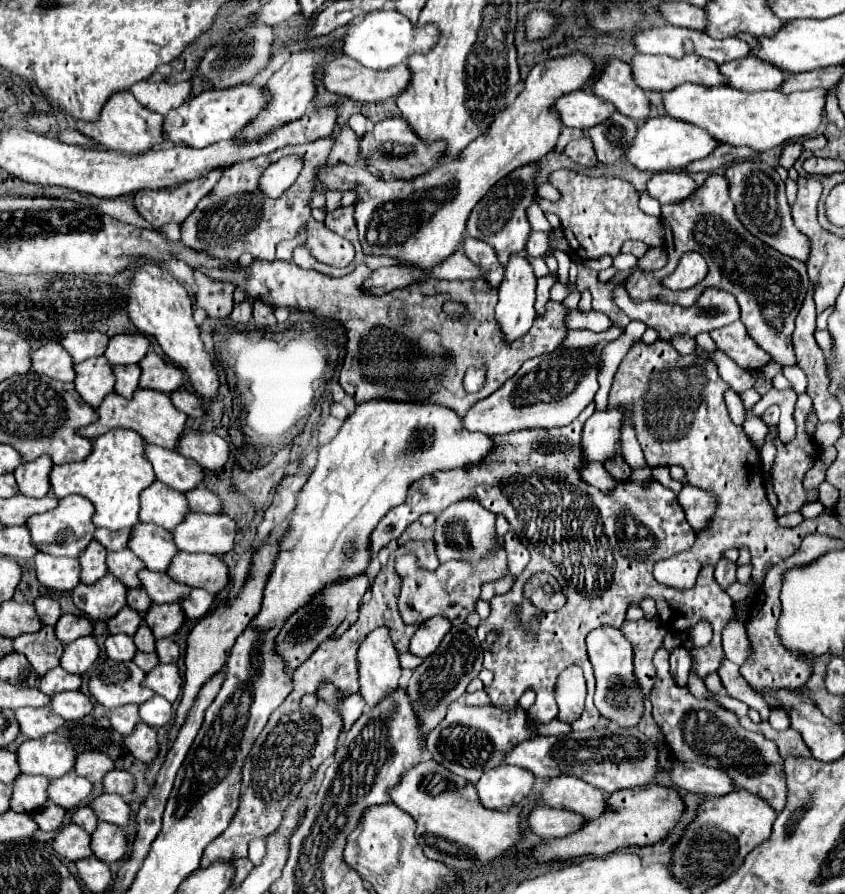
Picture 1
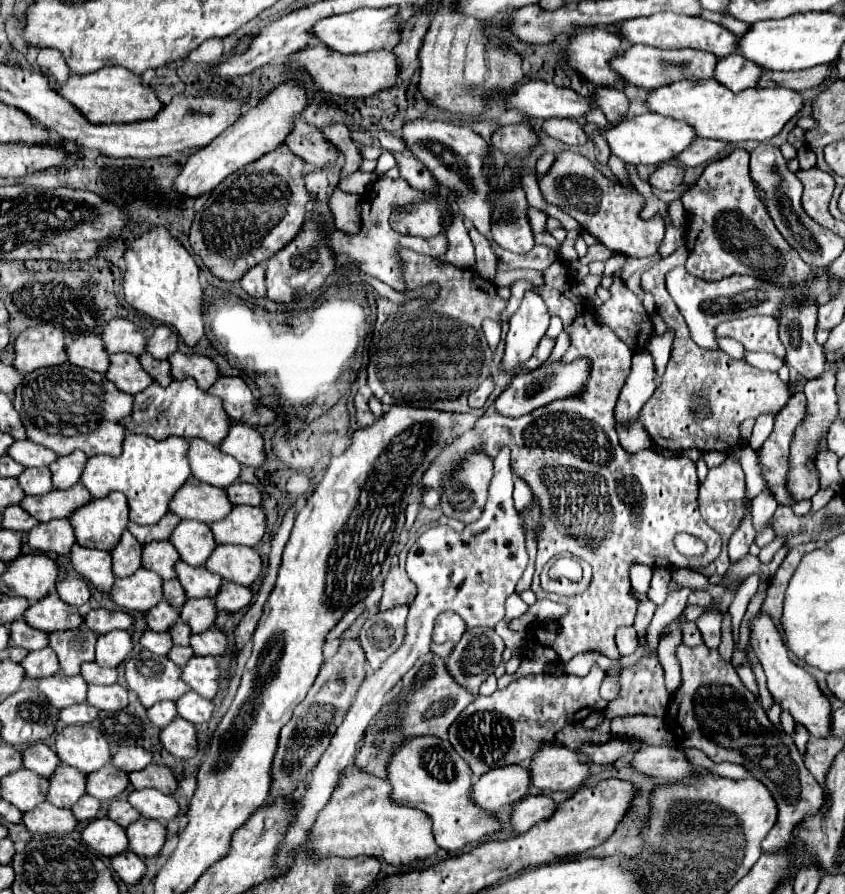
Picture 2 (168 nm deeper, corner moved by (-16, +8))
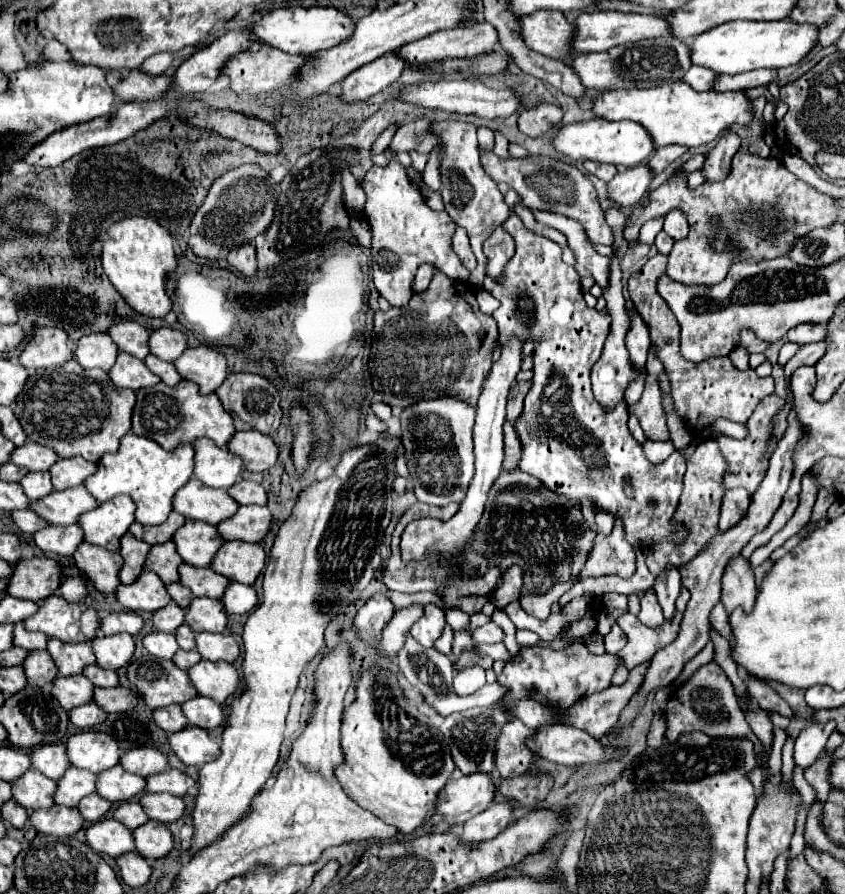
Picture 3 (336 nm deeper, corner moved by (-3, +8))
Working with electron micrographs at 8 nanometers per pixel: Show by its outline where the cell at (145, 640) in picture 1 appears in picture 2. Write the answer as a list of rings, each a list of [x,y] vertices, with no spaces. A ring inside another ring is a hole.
[[[176,621],[166,633],[172,637],[172,643],[174,643],[174,645],[188,645],[190,629],[188,629],[188,625],[184,625],[182,621]]]

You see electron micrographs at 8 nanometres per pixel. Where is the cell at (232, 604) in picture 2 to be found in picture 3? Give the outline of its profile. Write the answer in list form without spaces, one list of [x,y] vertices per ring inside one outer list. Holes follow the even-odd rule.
[[[231,581],[231,585],[227,587],[227,593],[223,595],[221,601],[225,603],[225,609],[229,613],[243,615],[243,613],[253,611],[253,607],[257,605],[257,591],[253,587],[249,587],[249,585]]]

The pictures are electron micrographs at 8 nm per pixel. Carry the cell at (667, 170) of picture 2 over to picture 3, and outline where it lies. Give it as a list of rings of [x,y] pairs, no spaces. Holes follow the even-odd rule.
[[[641,163],[637,167],[629,167],[623,173],[617,173],[607,183],[609,199],[621,207],[633,207],[649,191],[651,181],[653,181],[653,177],[645,163]]]

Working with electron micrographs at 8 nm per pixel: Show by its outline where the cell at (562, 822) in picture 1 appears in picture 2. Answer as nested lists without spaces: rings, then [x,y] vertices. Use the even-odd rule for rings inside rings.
[[[528,795],[524,801],[516,803],[512,809],[512,829],[518,833],[528,831],[532,825],[550,819],[558,809],[558,801],[550,795]]]

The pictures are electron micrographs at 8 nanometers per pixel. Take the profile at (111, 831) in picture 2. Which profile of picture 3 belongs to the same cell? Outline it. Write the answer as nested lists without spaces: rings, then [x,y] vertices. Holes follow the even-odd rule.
[[[111,817],[101,819],[91,827],[87,827],[87,843],[97,853],[103,853],[109,857],[119,857],[123,853],[135,851],[133,831]]]

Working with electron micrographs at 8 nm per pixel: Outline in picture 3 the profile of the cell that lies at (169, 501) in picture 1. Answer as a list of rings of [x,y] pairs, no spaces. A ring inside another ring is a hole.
[[[191,479],[175,497],[175,511],[183,513],[187,519],[207,521],[219,525],[221,521],[235,515],[239,503],[225,491],[203,485],[201,481]]]

